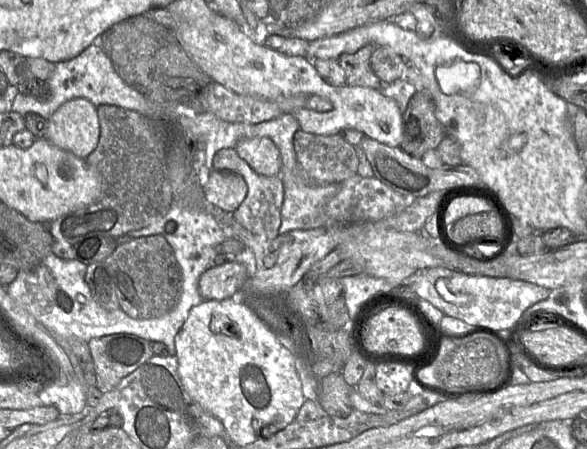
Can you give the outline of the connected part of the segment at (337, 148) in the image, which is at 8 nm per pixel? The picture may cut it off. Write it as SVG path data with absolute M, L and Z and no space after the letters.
M299 129L293 146L300 165L318 183L342 183L357 171L355 147L341 134L316 135Z

